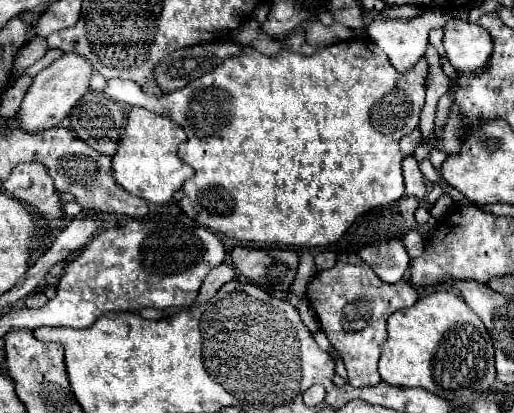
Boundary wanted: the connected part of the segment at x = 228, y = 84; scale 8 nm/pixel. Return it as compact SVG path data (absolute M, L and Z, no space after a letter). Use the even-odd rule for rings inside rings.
M359 37L359 39L349 39L335 45L325 45L309 57L293 53L293 51L279 51L277 55L267 57L255 49L249 49L247 53L241 53L235 59L227 59L227 63L219 65L211 73L187 83L187 87L175 93L167 93L163 97L147 95L139 91L137 83L121 81L121 79L107 79L103 93L113 101L141 105L151 111L165 113L169 119L173 119L185 129L187 141L179 145L179 159L191 165L195 171L195 175L187 179L187 183L183 183L183 193L187 199L179 201L179 209L187 217L197 221L201 227L207 227L211 231L223 233L239 241L255 241L261 245L285 245L293 249L305 249L305 247L329 247L337 243L359 215L367 213L373 207L393 203L405 195L403 173L401 173L403 155L399 151L399 141L419 125L419 113L425 103L425 77L427 77L425 59L421 59L407 75L399 75L391 67L387 55L383 55L383 51L379 51L379 47L375 47L375 43L371 43L369 37Z

